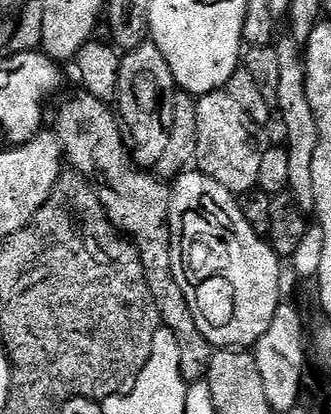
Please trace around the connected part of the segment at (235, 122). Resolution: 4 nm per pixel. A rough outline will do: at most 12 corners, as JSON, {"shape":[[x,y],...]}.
{"shape":[[224,89],[197,99],[195,167],[259,186],[264,128]]}

